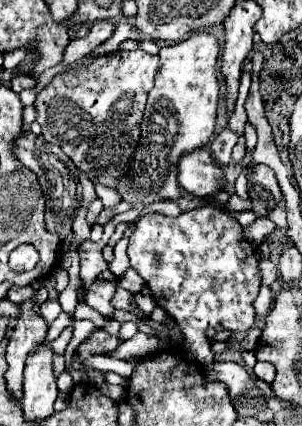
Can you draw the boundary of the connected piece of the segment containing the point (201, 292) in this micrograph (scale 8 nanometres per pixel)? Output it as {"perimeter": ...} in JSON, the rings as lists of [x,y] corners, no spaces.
{"perimeter":[[[204,204],[194,210],[182,212],[176,218],[168,218],[162,214],[146,214],[138,220],[130,244],[128,244],[130,266],[144,278],[146,286],[152,292],[154,302],[164,308],[170,318],[178,324],[184,334],[184,342],[190,352],[194,352],[196,360],[204,366],[214,362],[214,353],[210,344],[204,344],[204,330],[224,326],[228,330],[246,332],[256,322],[254,300],[260,290],[260,248],[252,240],[248,240],[242,232],[242,226],[236,218],[230,216],[228,210],[216,204]]]}

